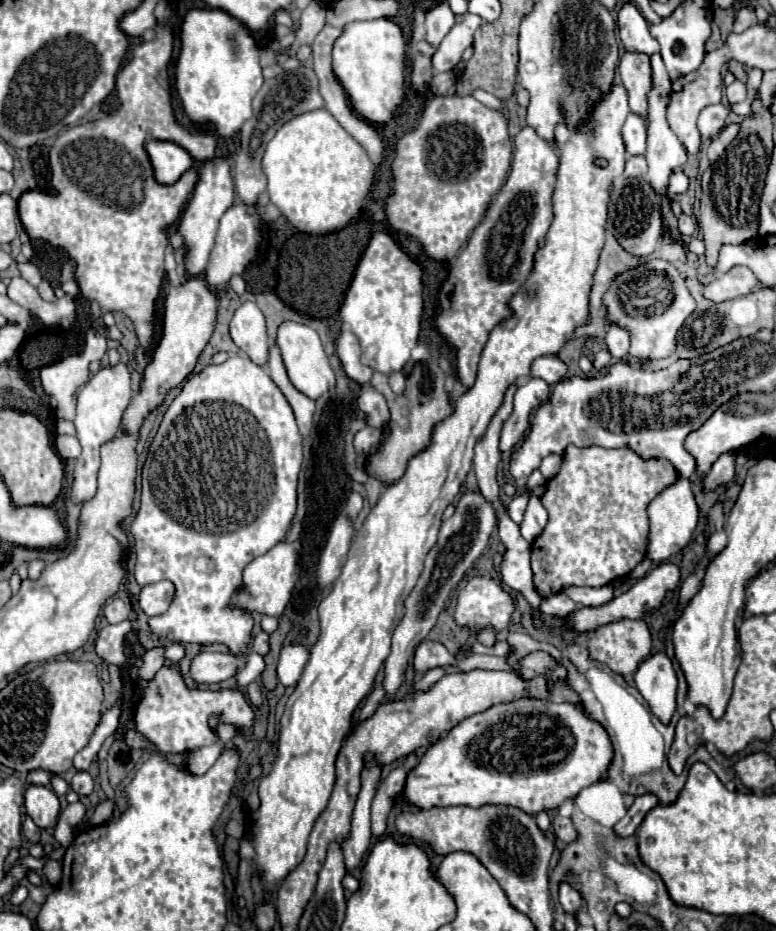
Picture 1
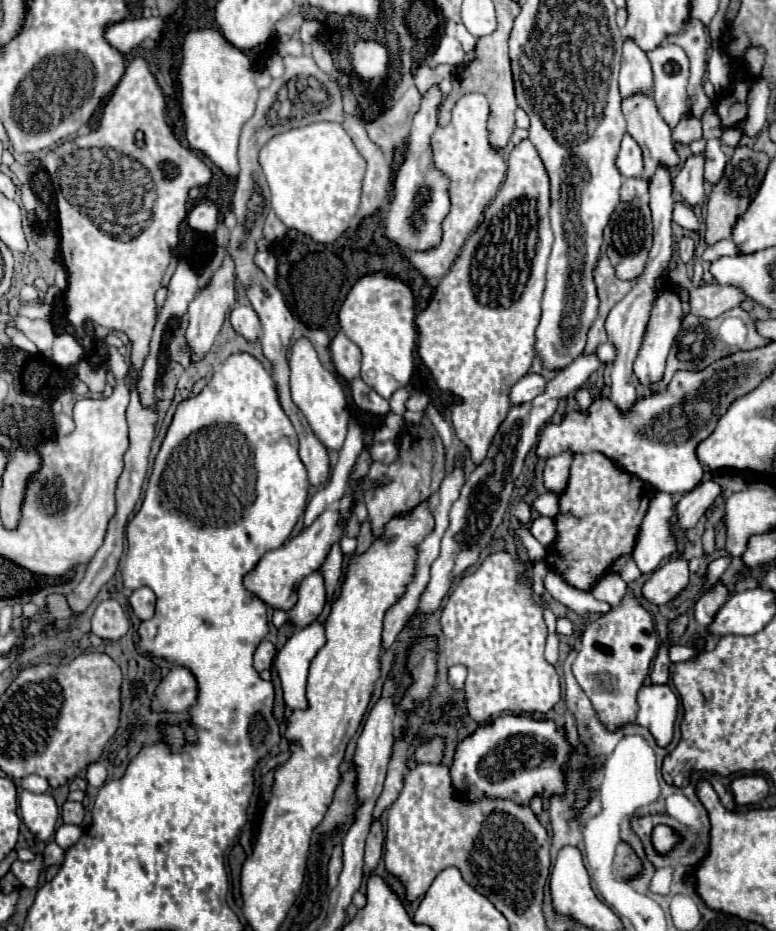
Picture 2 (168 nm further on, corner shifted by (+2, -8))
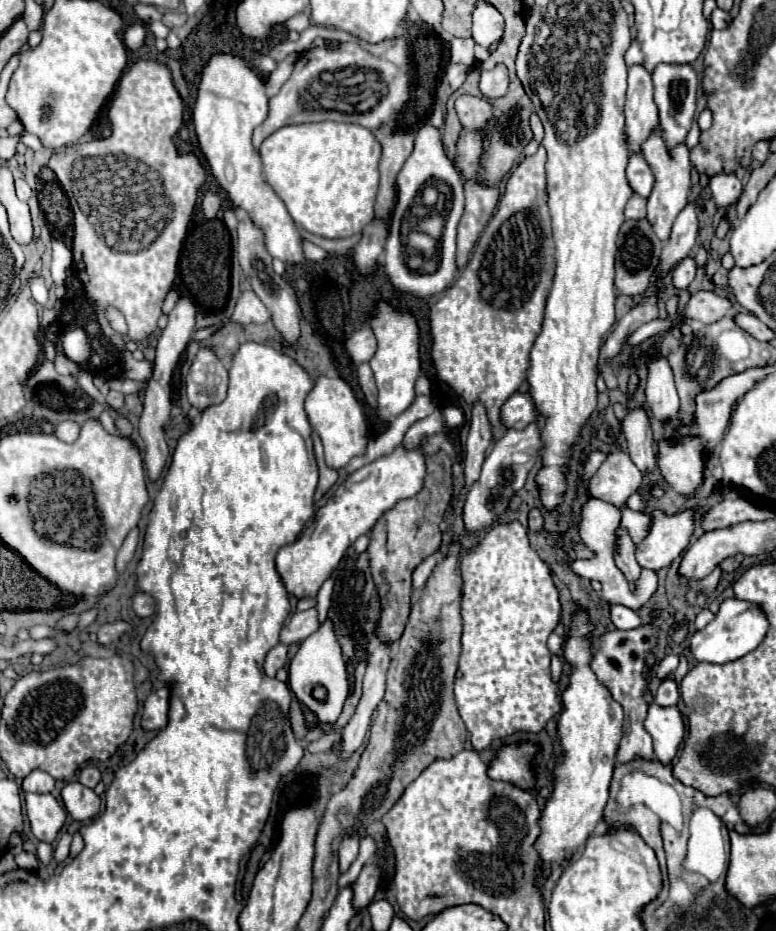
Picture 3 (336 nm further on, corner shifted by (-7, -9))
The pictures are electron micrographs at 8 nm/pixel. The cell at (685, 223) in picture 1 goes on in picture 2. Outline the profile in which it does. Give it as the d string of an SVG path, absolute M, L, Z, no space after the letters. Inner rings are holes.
M684 236L684 238L678 242L678 256L680 256L680 260L682 260L684 264L694 258L694 242L692 242L690 238Z

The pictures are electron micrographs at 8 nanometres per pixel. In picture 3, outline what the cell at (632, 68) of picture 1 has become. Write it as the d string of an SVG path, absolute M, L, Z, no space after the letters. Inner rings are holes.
M659 127L651 131L651 135L641 143L641 153L645 161L649 163L653 175L655 175L655 185L647 201L647 219L655 227L655 233L659 235L661 241L667 241L671 235L671 225L679 211L687 205L689 201L689 189L691 189L691 159L689 159L689 149L685 145L675 145L667 147L663 133Z

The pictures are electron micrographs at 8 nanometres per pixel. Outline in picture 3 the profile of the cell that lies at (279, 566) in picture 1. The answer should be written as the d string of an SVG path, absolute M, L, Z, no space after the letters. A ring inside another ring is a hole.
M397 447L391 455L379 457L355 473L351 473L335 491L333 497L317 511L313 529L305 529L303 535L293 543L285 545L277 553L277 573L289 595L297 599L315 597L323 581L331 575L331 571L339 565L347 549L355 543L357 537L365 535L375 521L391 509L399 499L413 497L425 477L425 457L419 451L405 451Z

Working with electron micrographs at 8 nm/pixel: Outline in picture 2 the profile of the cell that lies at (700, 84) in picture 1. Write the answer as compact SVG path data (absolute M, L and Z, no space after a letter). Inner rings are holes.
M684 116L682 122L672 130L672 140L680 142L684 146L688 146L692 140L700 140L702 138L702 126L698 118L690 118Z

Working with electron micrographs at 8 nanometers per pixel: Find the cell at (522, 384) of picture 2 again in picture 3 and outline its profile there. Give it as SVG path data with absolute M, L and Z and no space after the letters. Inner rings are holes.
M529 391L513 393L501 411L503 425L515 427L515 429L523 429L535 417L537 417L537 407L535 407L535 401L533 401Z

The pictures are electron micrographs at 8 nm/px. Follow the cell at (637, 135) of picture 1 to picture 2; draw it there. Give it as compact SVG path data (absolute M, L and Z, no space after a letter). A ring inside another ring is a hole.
M630 134L624 136L620 152L616 156L616 168L624 178L638 178L642 176L642 150L640 146L634 142L634 138Z

